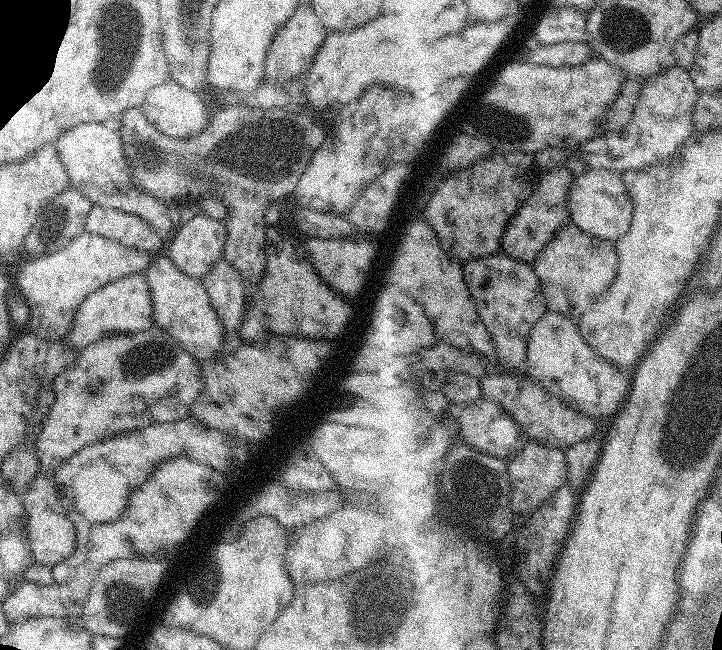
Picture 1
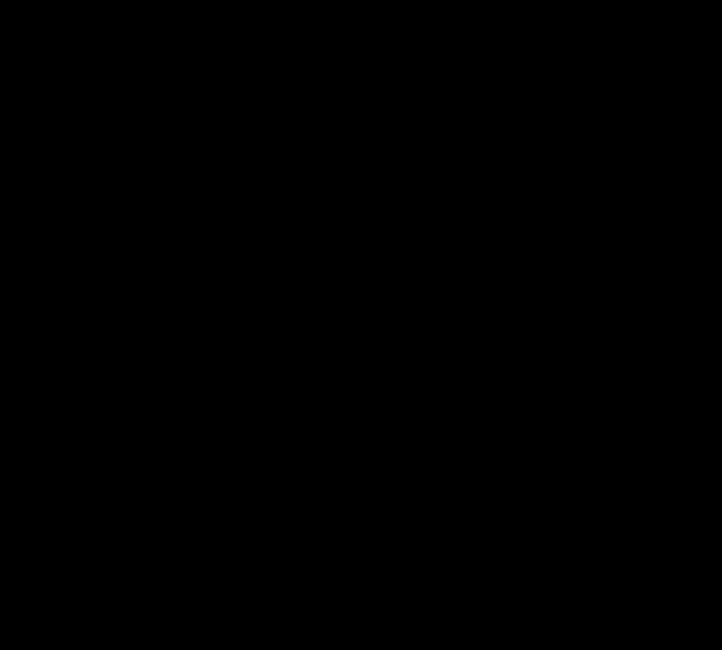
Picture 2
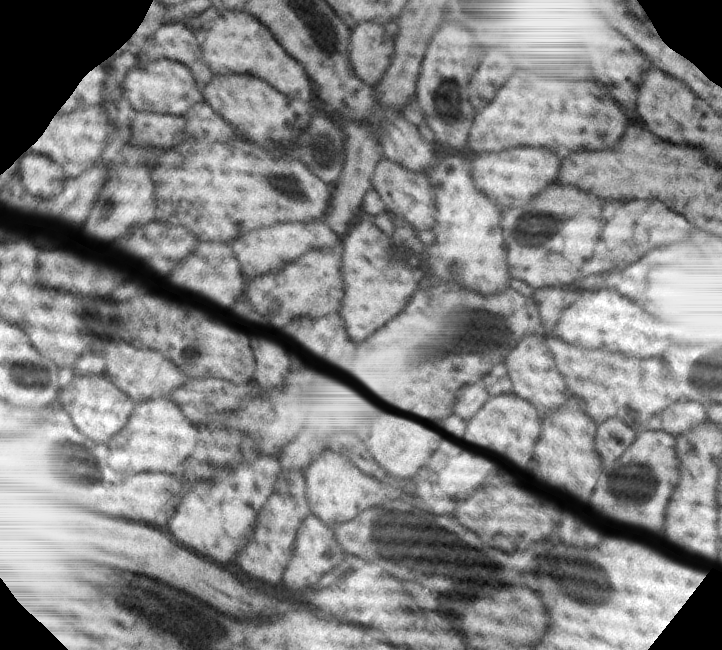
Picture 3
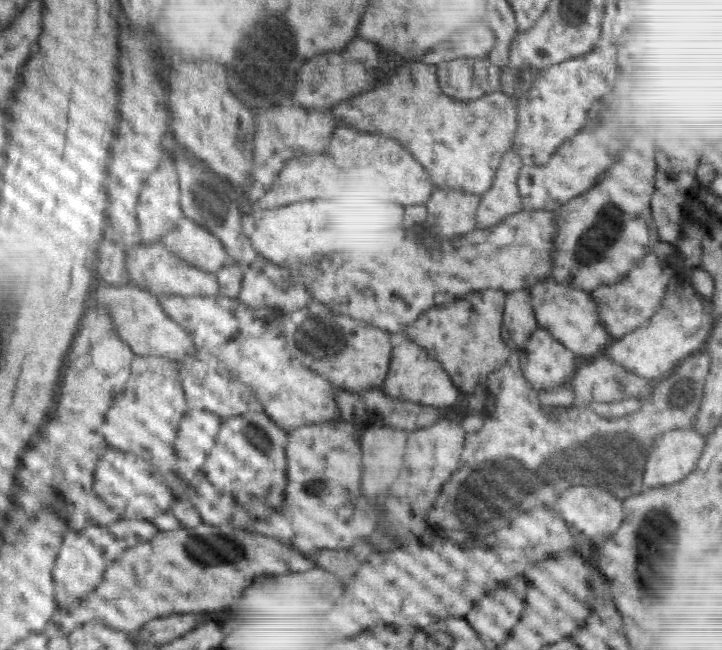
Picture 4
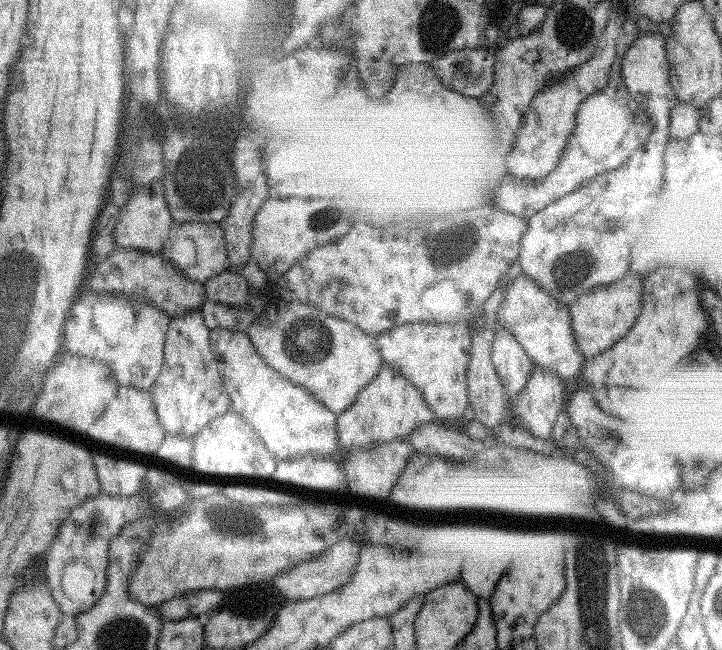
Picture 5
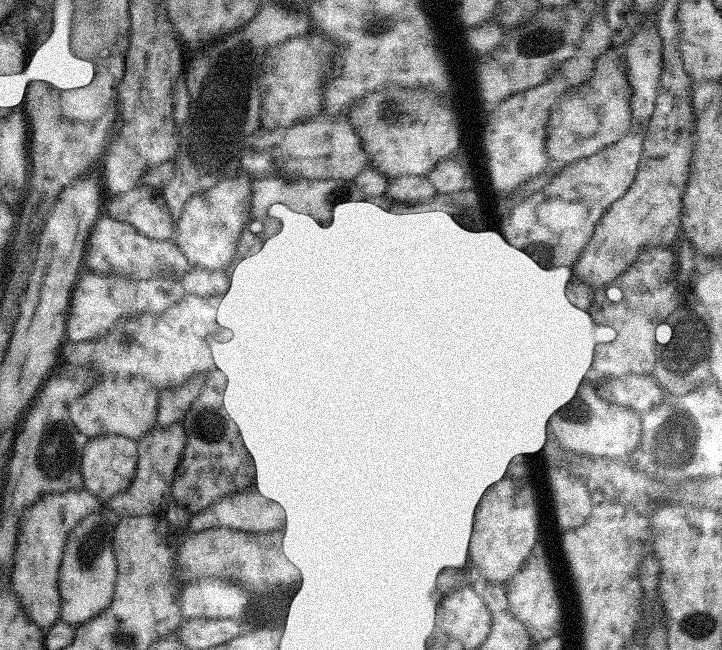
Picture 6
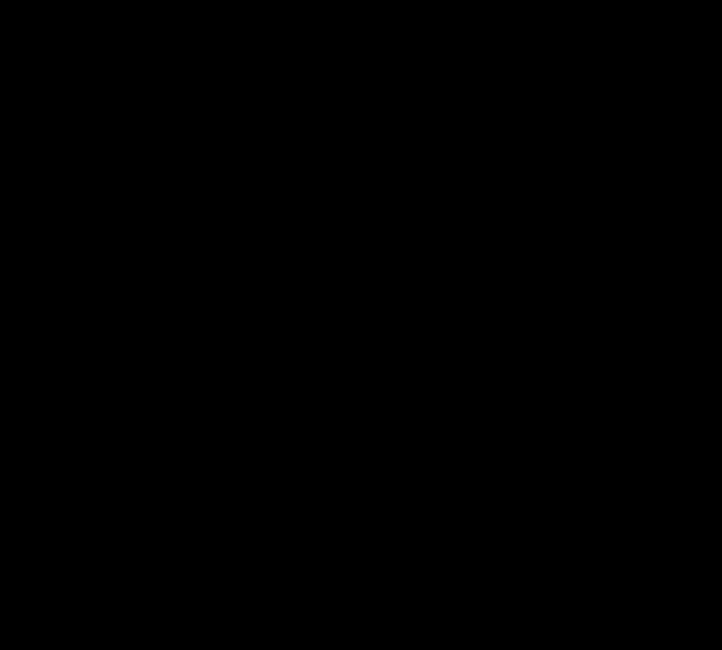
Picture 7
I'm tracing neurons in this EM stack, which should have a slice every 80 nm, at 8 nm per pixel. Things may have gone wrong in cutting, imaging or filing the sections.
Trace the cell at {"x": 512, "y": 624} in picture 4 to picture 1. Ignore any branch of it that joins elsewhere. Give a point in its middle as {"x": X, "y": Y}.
{"x": 294, "y": 50}

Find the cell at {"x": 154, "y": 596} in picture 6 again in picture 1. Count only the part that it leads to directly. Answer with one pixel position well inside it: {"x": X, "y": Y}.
{"x": 636, "y": 29}

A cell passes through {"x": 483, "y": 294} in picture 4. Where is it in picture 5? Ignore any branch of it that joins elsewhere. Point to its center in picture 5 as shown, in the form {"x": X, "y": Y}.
{"x": 435, "y": 358}

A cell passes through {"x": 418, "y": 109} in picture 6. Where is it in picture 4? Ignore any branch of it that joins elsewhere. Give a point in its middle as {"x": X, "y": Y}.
{"x": 378, "y": 169}

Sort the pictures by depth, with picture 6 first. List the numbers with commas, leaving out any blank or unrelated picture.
6, 3, 5, 1, 4

